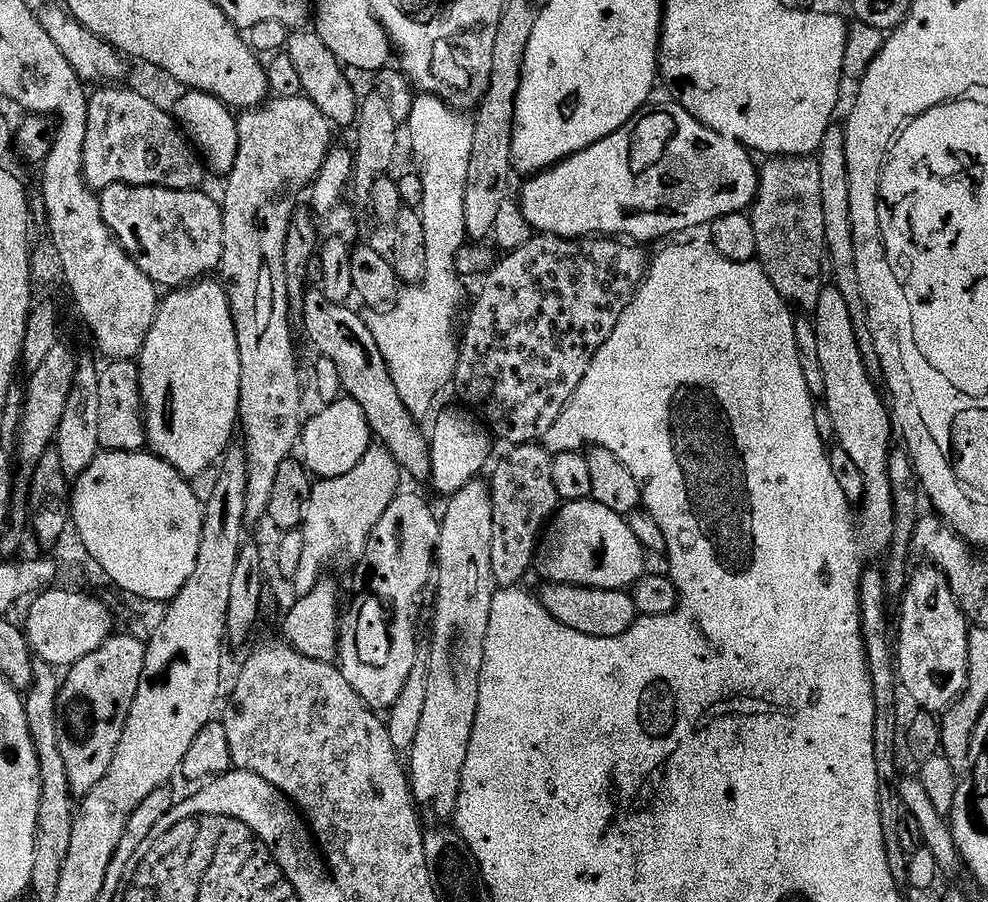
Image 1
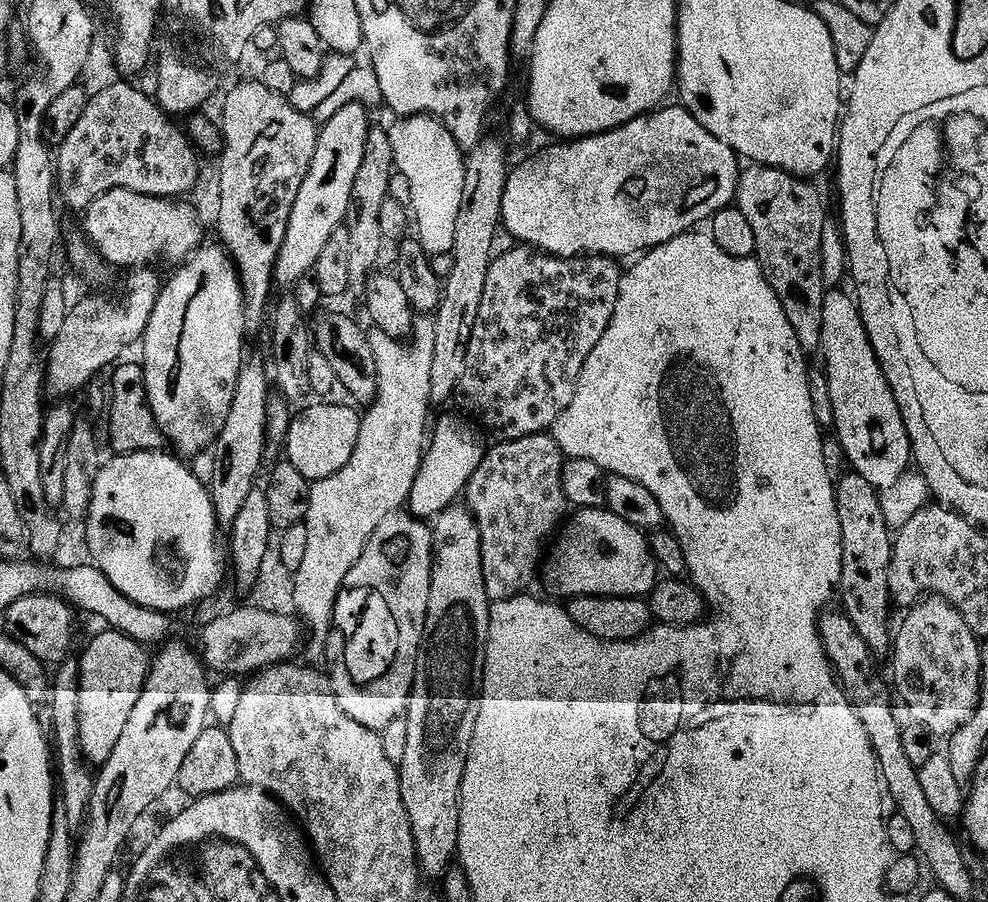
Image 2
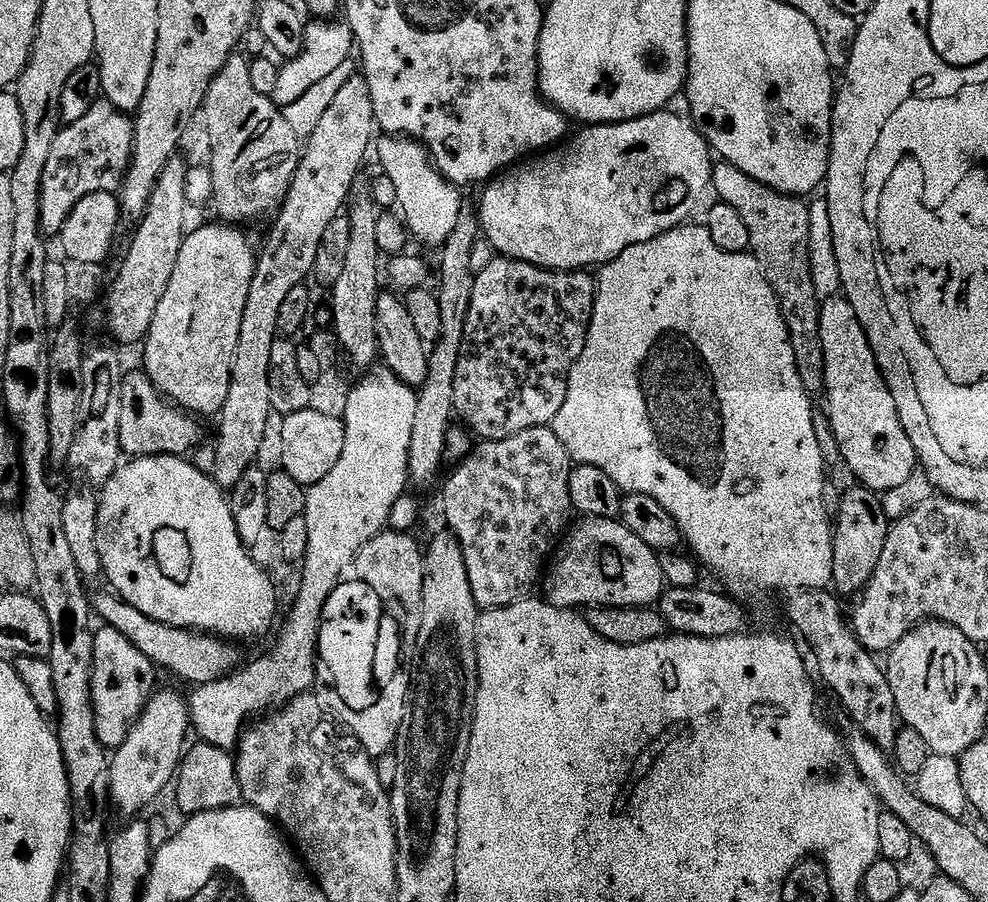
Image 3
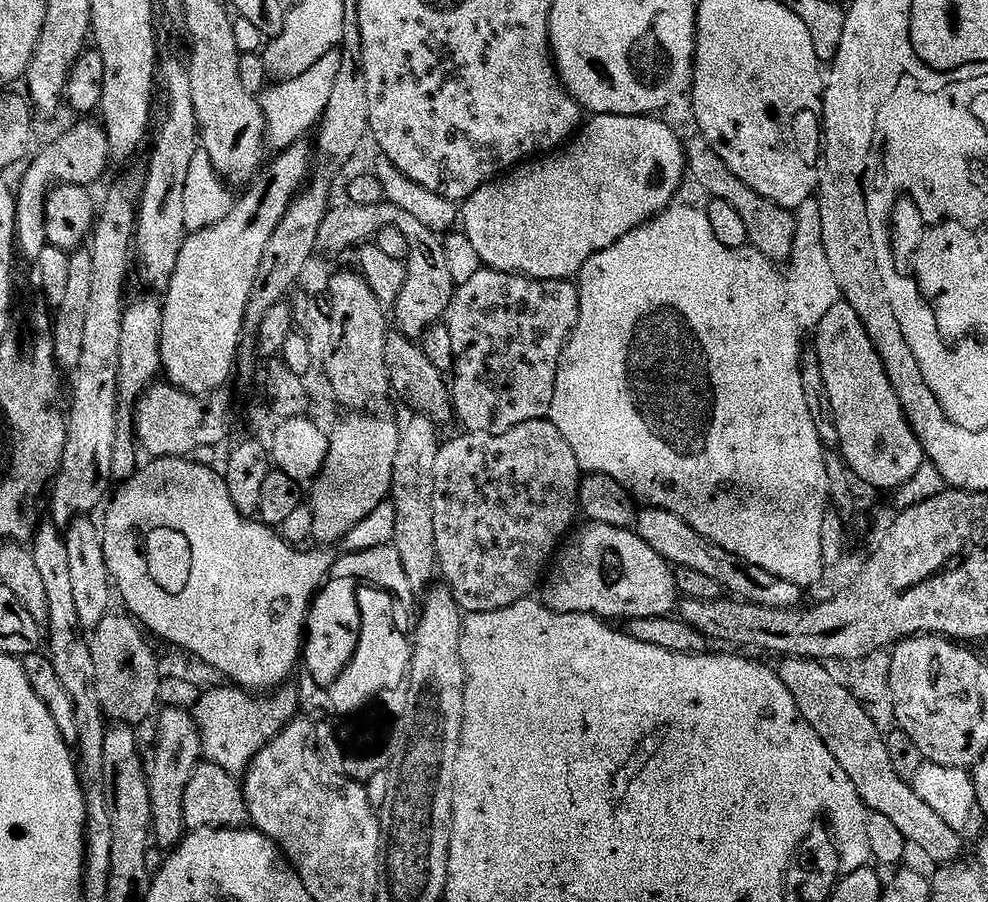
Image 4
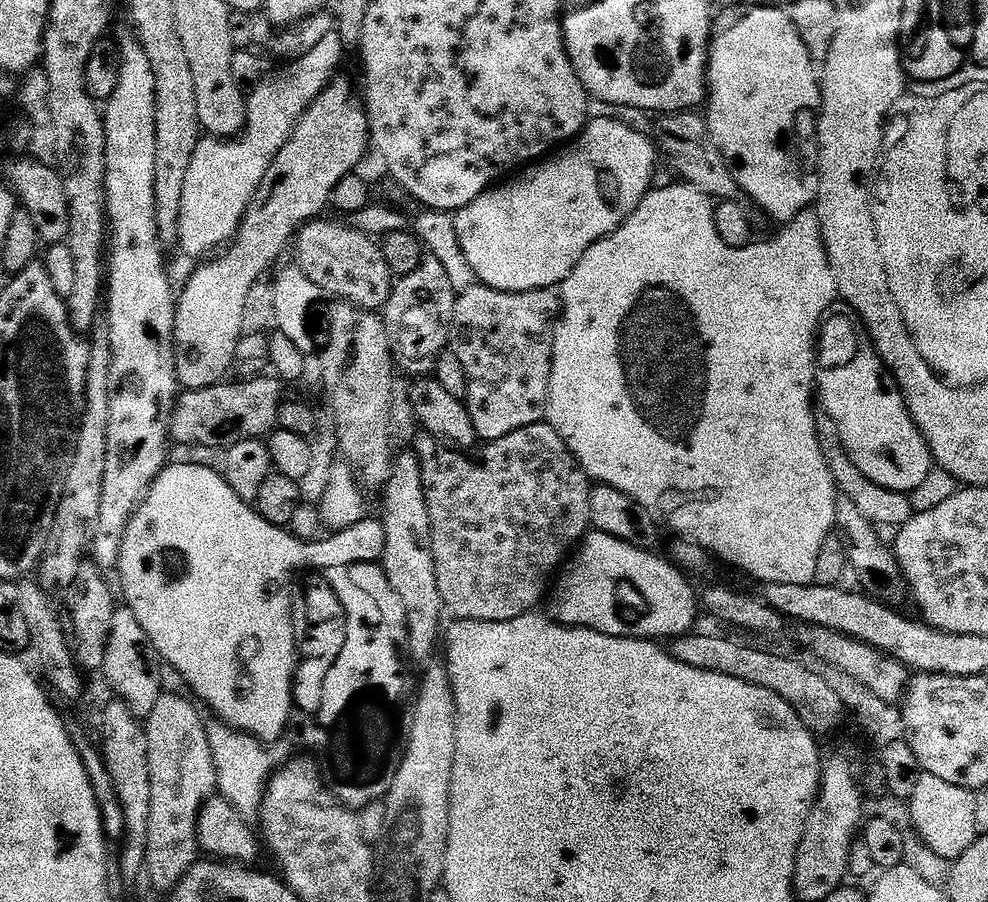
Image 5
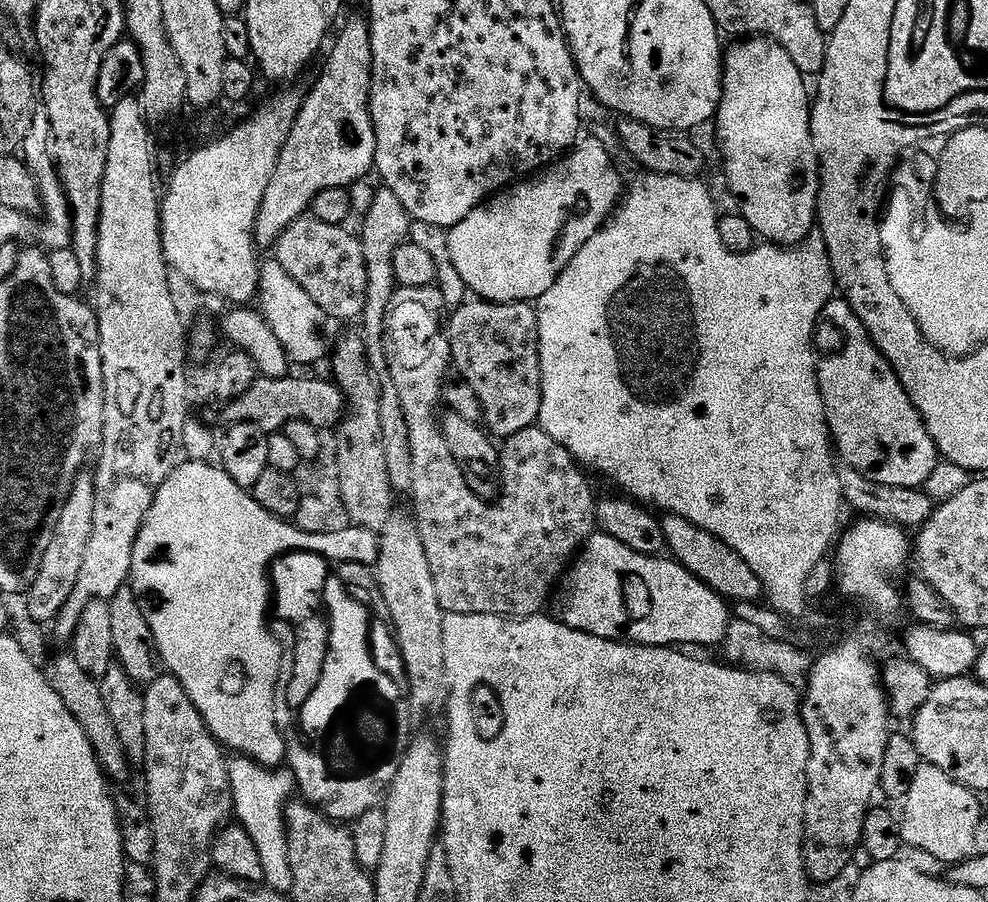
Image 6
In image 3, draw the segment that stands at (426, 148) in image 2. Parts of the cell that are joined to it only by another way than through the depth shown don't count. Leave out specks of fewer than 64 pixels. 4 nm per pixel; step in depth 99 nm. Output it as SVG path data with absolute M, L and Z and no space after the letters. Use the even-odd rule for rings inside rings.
M384 138L379 144L380 141L375 145L375 155L376 152L380 155L383 175L388 176L398 190L398 208L409 233L415 239L417 236L424 244L442 246L450 238L458 222L462 207L461 189L451 184L437 170L425 145L407 138Z

